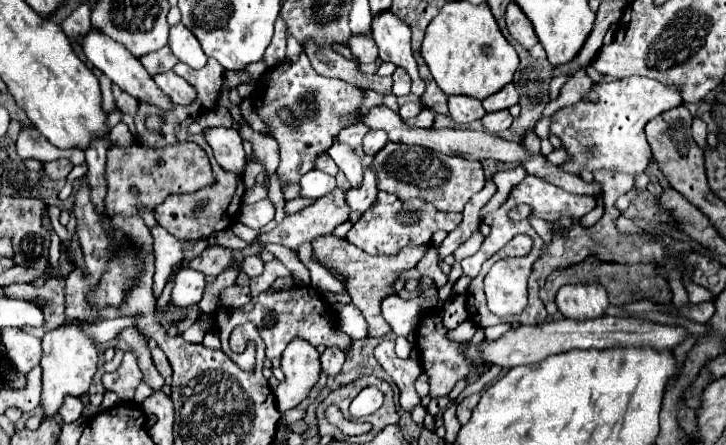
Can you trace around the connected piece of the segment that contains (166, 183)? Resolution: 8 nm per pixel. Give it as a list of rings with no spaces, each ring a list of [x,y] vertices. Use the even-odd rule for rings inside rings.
[[[179,142],[159,150],[145,150],[141,146],[133,148],[117,148],[111,146],[107,152],[107,166],[105,166],[105,180],[107,180],[107,194],[105,194],[105,214],[115,218],[131,218],[137,216],[141,210],[153,212],[169,194],[175,192],[197,192],[203,186],[213,182],[211,164],[201,146],[195,142]],[[163,160],[165,164],[157,164]],[[131,188],[137,188],[139,194],[133,194]]]

